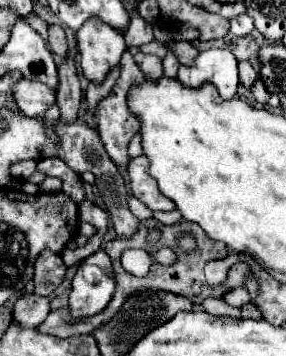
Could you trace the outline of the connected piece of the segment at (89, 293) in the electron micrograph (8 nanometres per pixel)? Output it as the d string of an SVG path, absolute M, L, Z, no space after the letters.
M104 249L78 263L72 279L68 309L72 319L92 317L100 313L112 299L116 289L110 257Z

